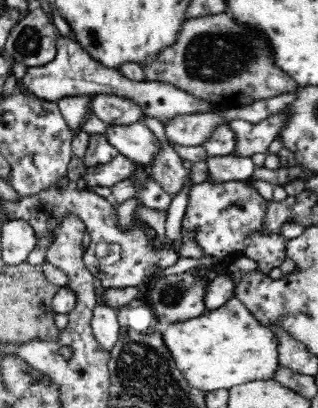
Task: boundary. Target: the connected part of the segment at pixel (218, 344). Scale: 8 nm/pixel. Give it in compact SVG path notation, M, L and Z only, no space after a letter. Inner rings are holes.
M235 295L223 306L208 310L205 314L184 321L169 323L162 329L162 339L165 347L171 352L171 357L181 371L183 379L199 391L215 391L231 389L247 382L273 380L279 370L279 341L271 329L259 323L254 314Z

